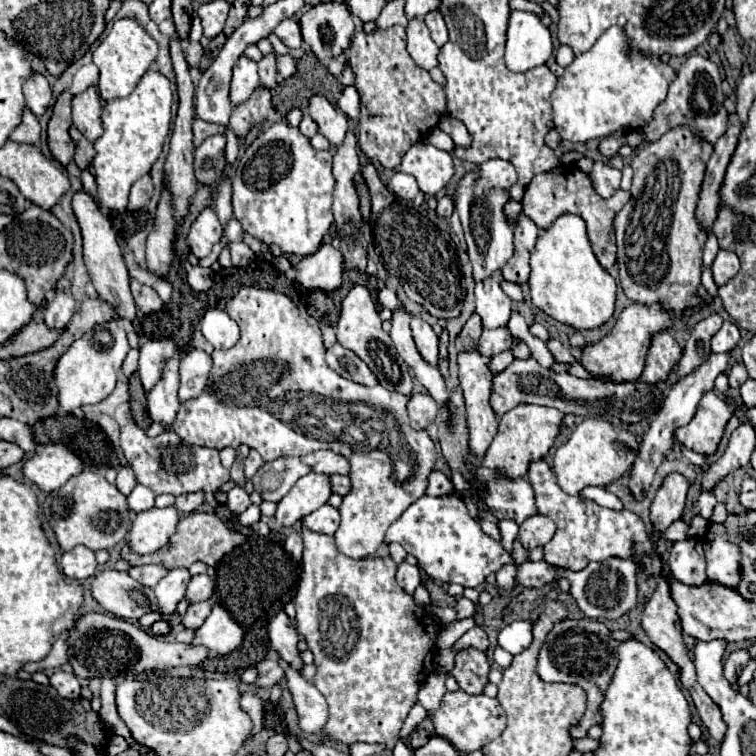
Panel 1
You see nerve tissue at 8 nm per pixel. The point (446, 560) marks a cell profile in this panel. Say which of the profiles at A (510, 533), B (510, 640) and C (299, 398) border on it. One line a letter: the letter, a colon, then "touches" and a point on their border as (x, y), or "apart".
A: touches (503, 547)
B: apart
C: touches (401, 514)

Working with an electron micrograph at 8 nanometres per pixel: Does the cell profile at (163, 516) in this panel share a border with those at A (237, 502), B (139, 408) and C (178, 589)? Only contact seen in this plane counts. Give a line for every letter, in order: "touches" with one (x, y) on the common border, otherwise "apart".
A: apart
B: apart
C: apart

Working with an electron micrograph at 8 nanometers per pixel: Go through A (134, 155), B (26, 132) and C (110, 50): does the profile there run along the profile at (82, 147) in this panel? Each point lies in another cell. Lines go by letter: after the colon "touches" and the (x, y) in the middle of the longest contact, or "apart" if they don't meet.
A: touches (95, 155)
B: apart
C: apart

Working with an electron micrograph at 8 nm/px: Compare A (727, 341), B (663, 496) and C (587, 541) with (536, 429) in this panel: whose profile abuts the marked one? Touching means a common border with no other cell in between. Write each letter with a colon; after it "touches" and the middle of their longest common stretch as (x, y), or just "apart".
A: apart
B: apart
C: touches (531, 463)

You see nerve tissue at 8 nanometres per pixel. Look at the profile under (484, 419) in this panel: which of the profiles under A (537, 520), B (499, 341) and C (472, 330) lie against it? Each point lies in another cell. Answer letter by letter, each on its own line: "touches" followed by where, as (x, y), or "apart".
A: apart
B: touches (482, 353)
C: touches (467, 351)

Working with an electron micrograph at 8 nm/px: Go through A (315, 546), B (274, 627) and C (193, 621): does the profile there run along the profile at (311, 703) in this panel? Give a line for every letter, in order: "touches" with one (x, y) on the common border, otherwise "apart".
A: touches (327, 705)
B: touches (289, 664)
C: apart

